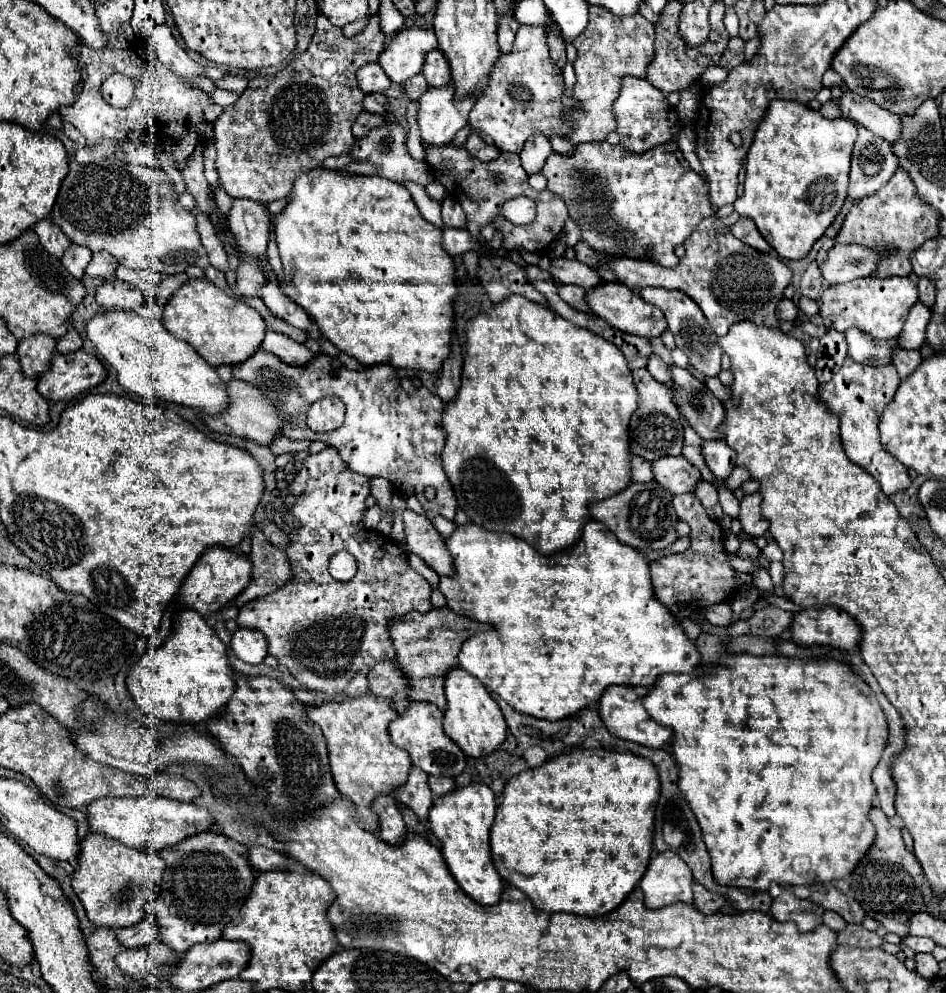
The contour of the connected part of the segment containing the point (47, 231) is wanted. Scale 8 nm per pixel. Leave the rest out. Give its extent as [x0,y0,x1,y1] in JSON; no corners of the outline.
[33,219,71,257]

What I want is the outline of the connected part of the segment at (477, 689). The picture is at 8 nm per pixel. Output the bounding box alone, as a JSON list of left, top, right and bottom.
[443,667,507,757]

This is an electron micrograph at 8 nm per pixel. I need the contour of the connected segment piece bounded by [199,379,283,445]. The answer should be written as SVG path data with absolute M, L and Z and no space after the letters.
M231 379L227 383L227 395L231 397L231 405L227 405L227 409L223 413L219 413L219 417L211 417L209 413L199 413L209 429L213 429L217 433L227 433L227 435L239 435L239 437L251 439L259 445L269 445L273 435L281 433L283 421L275 413L271 401L257 387L253 387L245 381L239 381L239 379Z

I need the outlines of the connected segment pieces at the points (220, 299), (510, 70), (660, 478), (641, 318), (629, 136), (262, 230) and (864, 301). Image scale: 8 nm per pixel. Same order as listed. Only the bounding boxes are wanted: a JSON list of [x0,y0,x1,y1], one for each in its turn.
[[163,277,267,367],[469,25,569,153],[651,457,701,493],[587,281,667,337],[613,77,679,153],[227,199,271,255],[821,277,917,339]]

